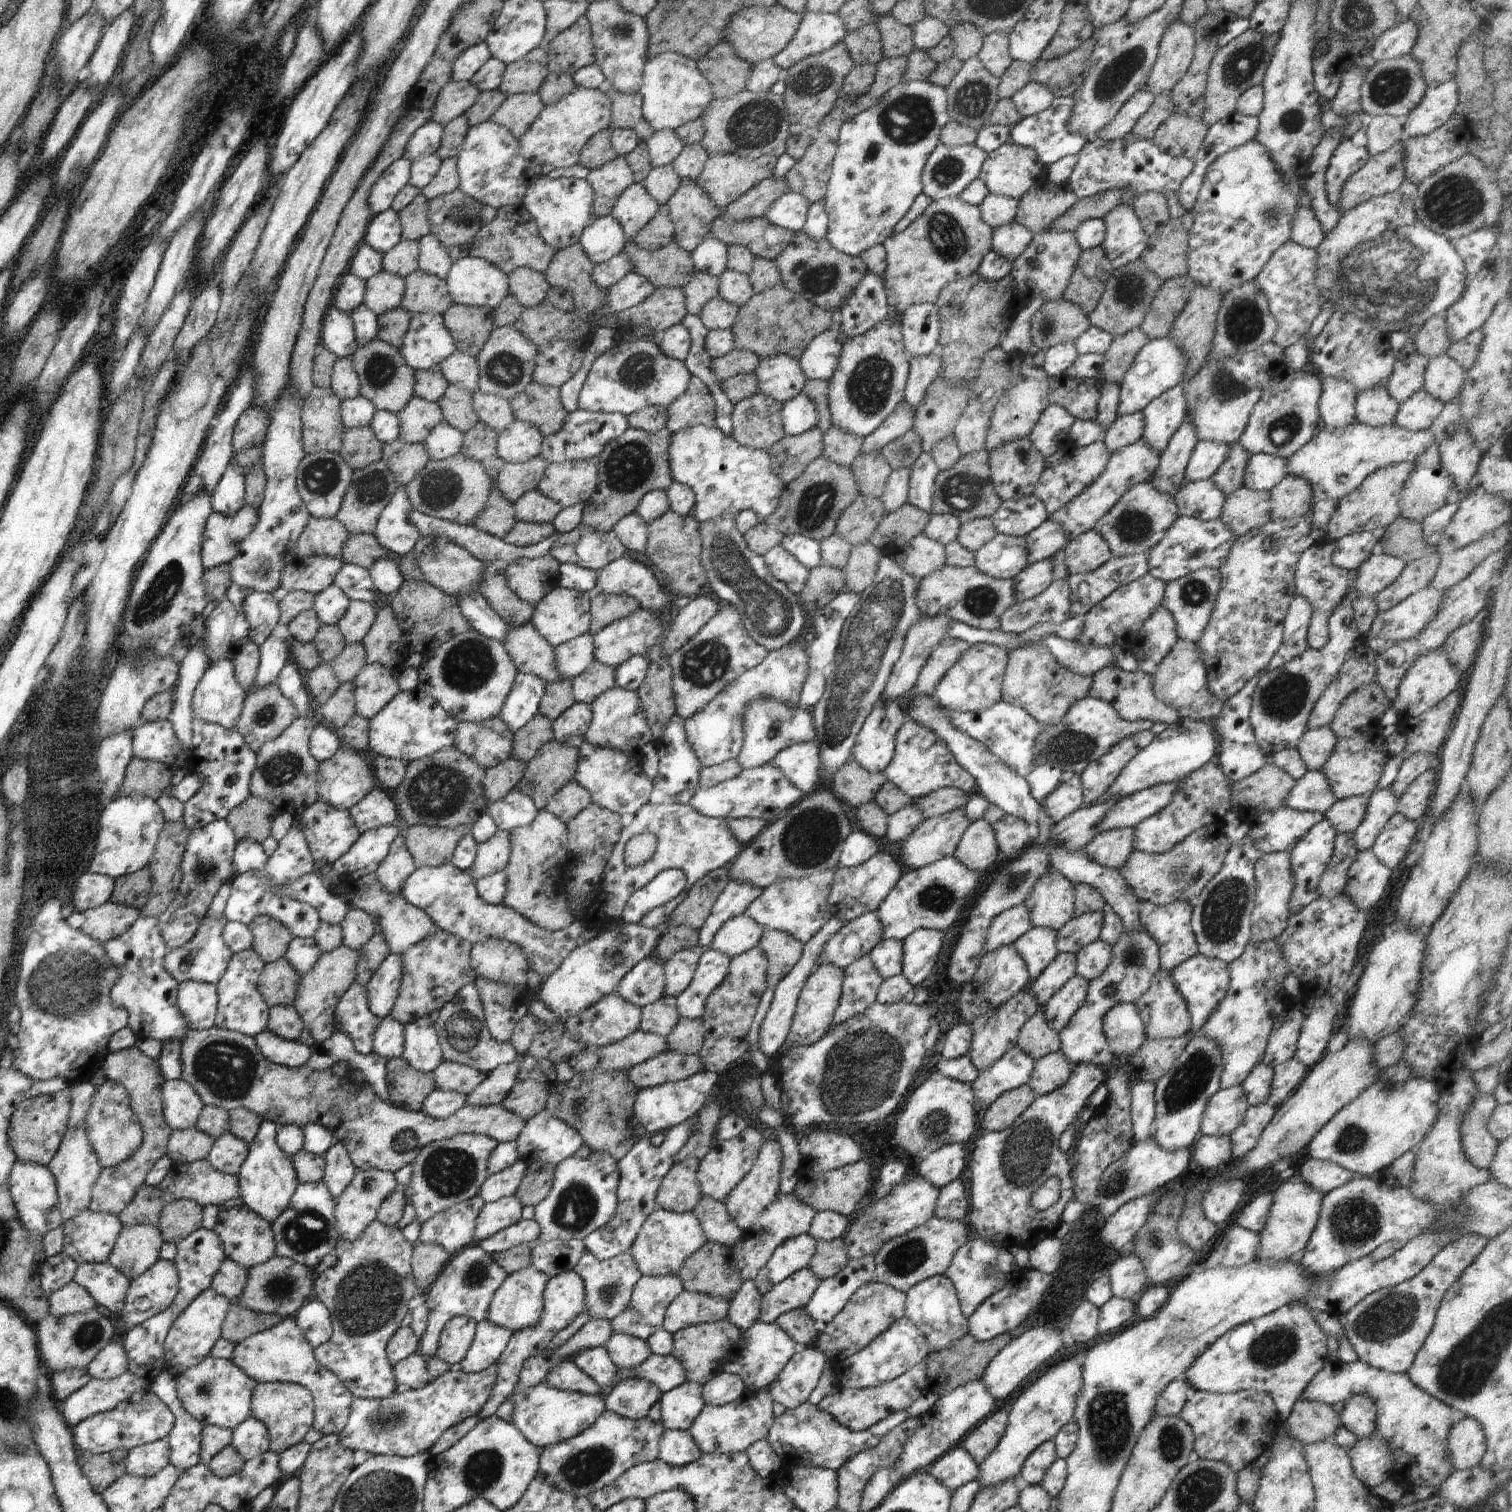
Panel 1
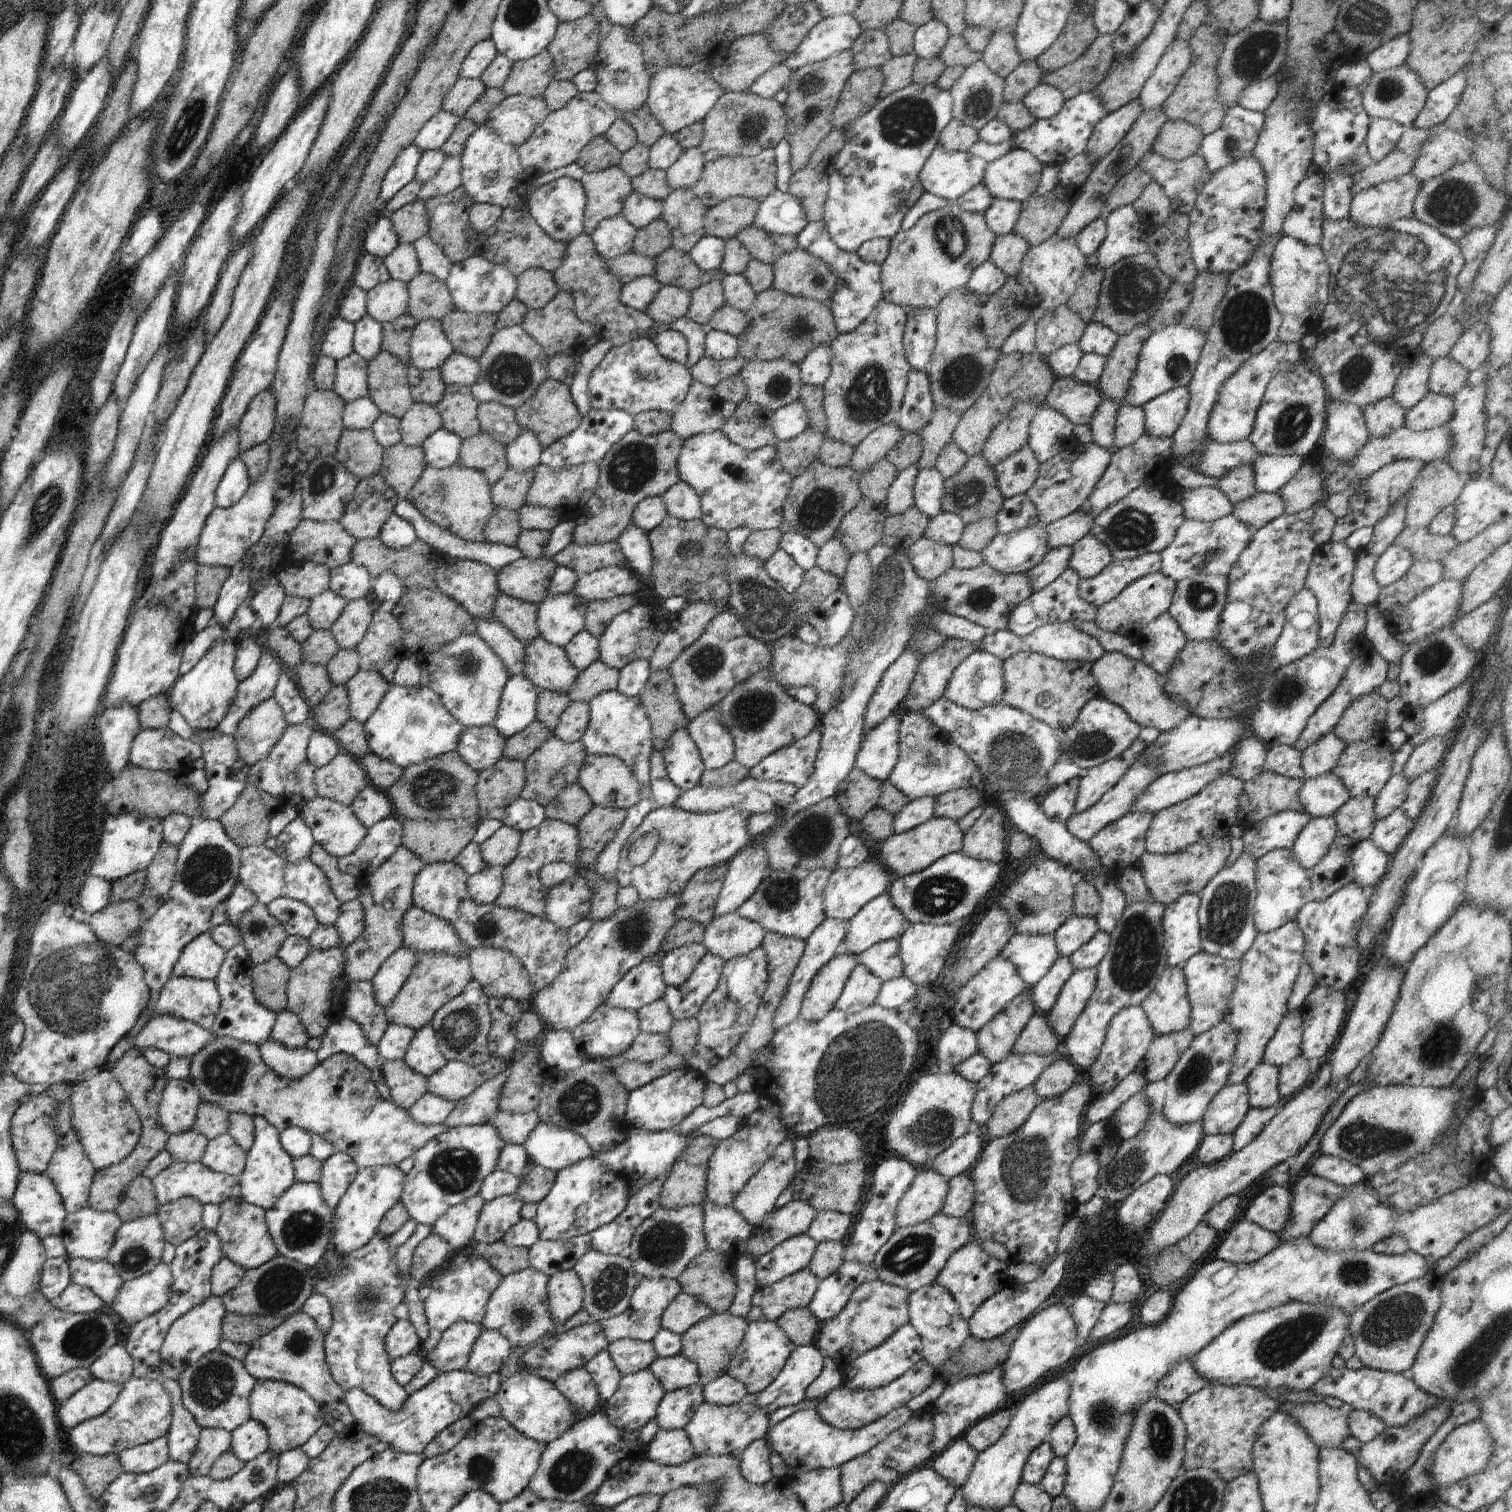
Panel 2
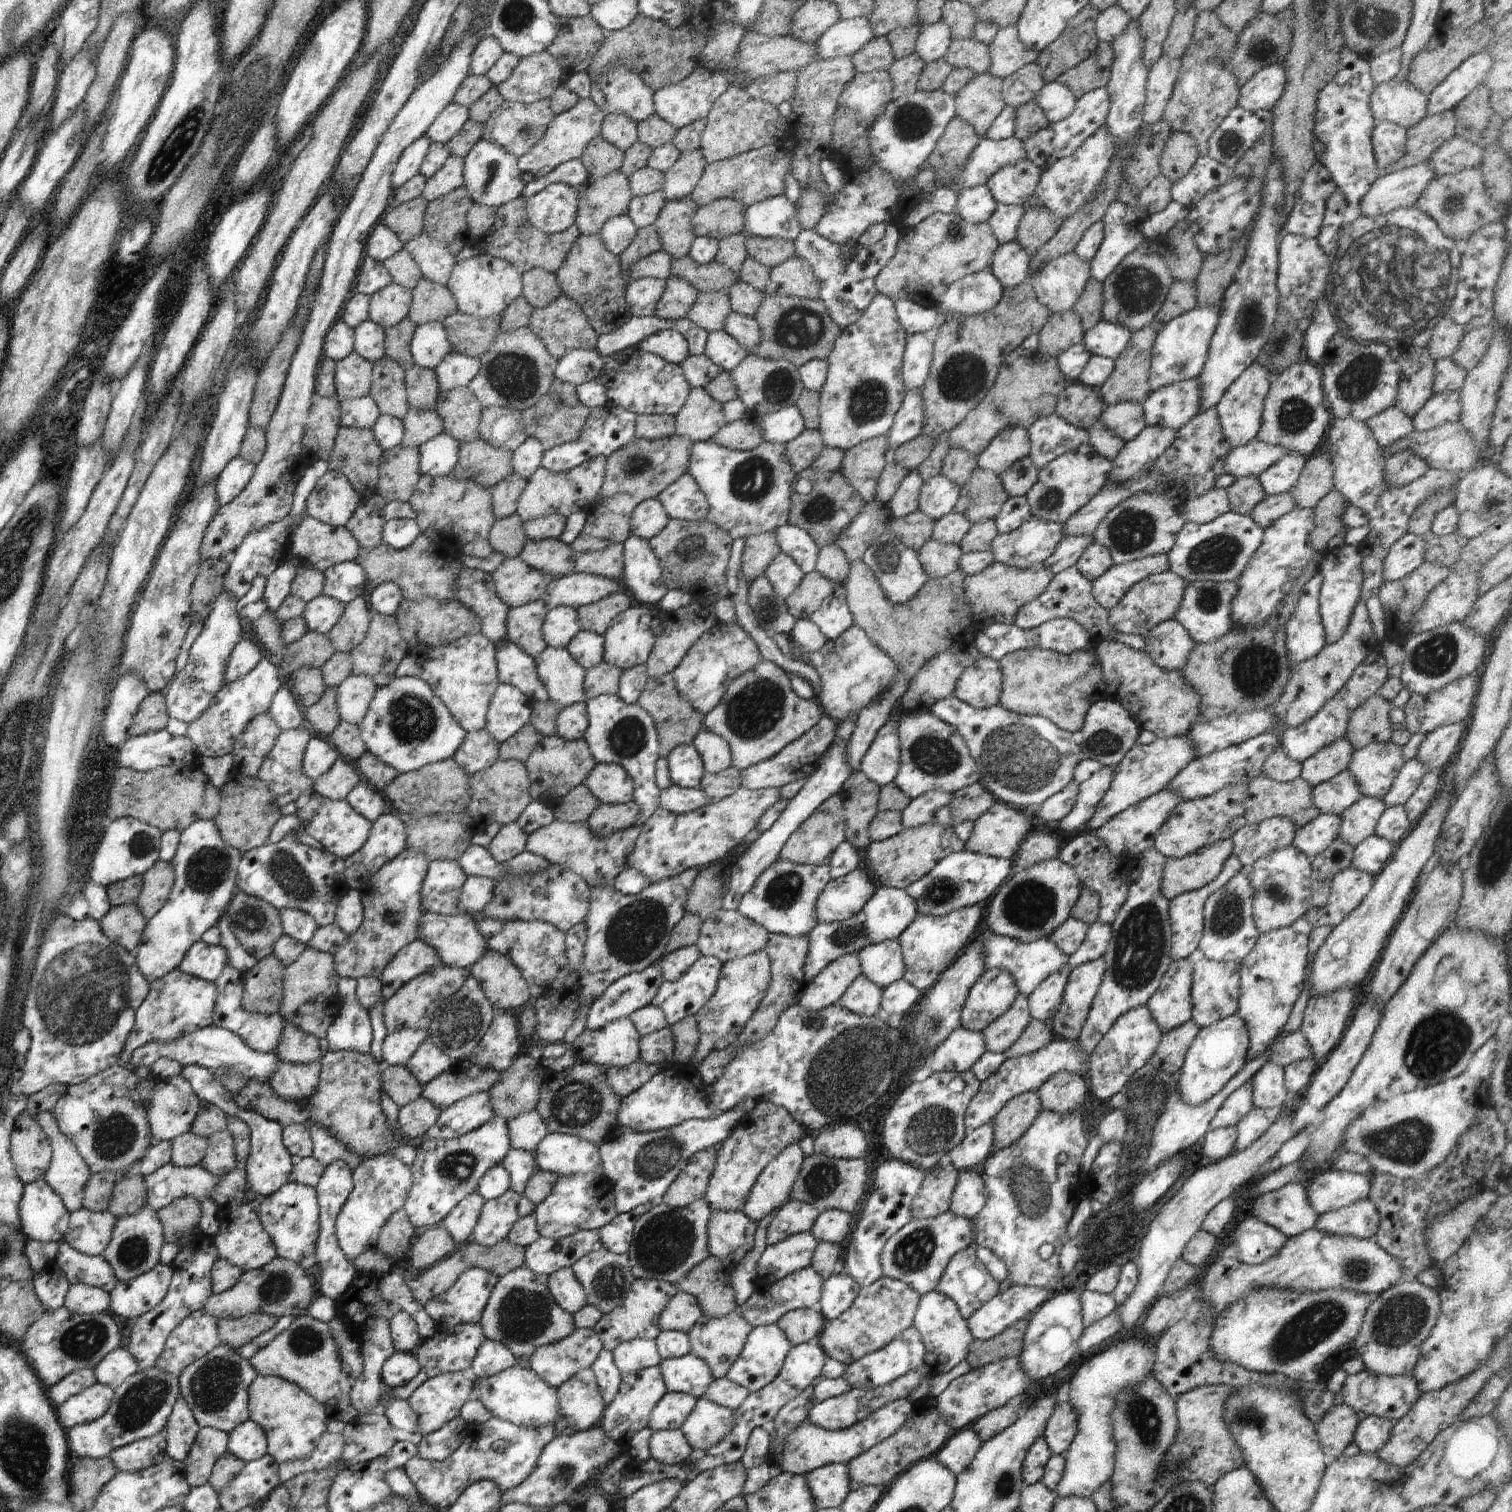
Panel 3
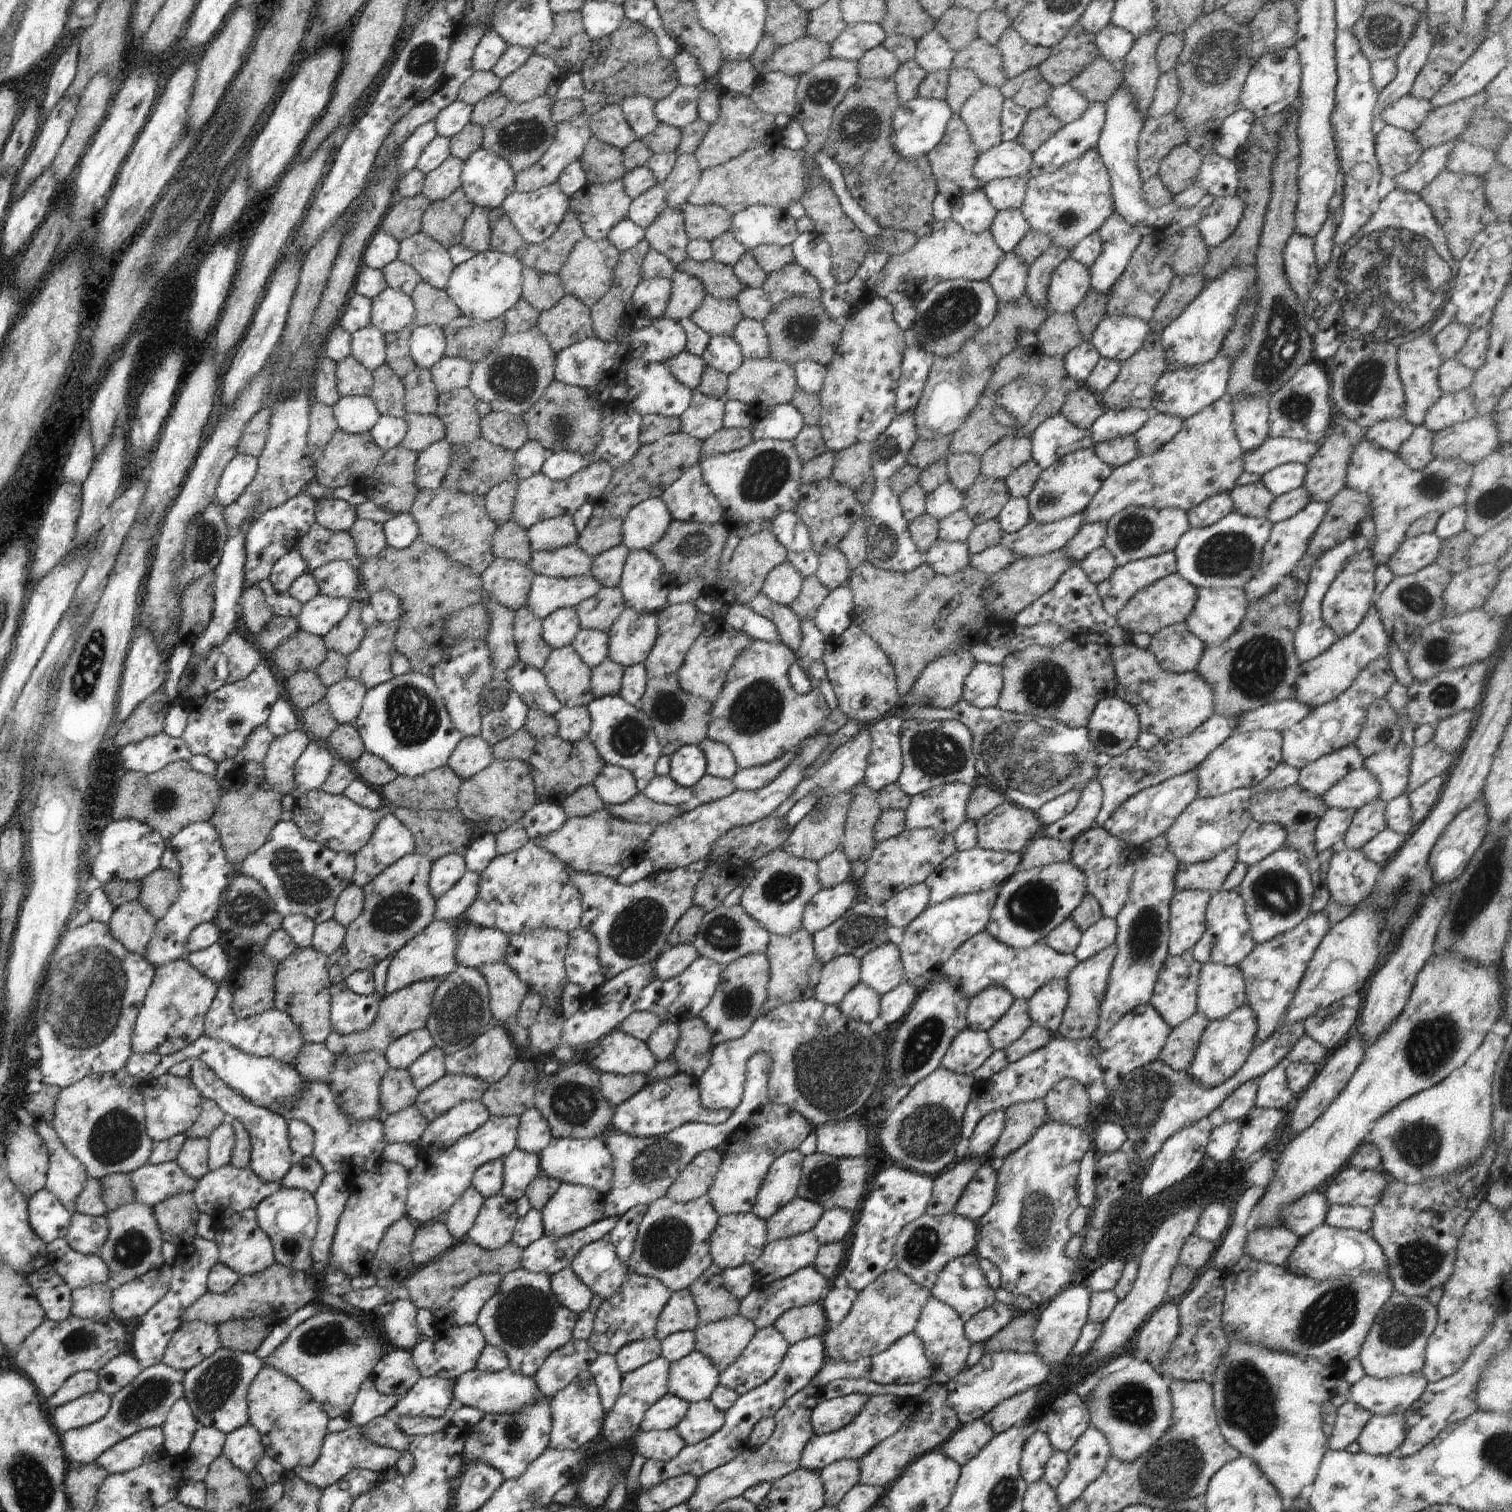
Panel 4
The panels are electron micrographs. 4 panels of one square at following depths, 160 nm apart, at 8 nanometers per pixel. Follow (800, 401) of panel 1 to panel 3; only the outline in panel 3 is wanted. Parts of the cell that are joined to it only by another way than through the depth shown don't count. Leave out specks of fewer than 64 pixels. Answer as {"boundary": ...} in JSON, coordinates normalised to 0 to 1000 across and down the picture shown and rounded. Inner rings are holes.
{"boundary":[[[526,269],[501,275],[500,278],[503,280],[507,292],[518,294],[525,291],[532,284],[531,275]]]}

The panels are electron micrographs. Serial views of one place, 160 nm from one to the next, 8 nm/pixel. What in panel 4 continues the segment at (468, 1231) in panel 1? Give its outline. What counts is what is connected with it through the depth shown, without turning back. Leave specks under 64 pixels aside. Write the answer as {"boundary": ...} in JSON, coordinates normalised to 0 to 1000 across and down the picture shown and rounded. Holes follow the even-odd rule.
{"boundary":[[[311,784],[294,803],[292,808],[302,821],[308,820],[310,814],[313,811],[320,794],[319,789]]]}

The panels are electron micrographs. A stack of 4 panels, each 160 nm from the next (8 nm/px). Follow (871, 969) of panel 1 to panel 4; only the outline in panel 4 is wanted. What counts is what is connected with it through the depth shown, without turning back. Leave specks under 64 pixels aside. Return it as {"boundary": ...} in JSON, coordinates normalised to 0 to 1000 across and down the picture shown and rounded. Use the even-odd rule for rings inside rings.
{"boundary":[[[569,649],[553,664],[558,672],[575,677],[579,675],[583,667],[583,658],[577,653]]]}

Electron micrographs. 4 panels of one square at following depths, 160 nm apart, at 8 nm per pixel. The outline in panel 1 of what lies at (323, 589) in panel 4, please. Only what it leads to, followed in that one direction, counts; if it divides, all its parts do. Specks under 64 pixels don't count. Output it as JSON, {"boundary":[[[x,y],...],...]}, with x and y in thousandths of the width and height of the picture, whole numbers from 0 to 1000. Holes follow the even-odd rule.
{"boundary":[[[228,372],[220,386],[226,389],[232,397],[245,399],[247,396],[249,389],[244,377],[234,372]]]}

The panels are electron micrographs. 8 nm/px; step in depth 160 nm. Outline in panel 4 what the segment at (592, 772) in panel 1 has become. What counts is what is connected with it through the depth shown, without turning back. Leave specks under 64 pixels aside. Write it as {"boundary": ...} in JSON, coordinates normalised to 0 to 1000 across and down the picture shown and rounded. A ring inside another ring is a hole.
{"boundary":[[[399,506],[392,519],[400,532],[413,532],[422,525],[418,511],[409,506]]]}

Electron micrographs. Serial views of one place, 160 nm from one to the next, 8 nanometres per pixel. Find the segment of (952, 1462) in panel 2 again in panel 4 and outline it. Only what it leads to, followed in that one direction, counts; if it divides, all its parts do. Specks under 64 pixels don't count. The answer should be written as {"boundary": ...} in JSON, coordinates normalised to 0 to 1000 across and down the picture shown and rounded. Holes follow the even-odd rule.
{"boundary":[[[646,938],[635,944],[623,956],[624,961],[638,970],[642,967],[649,958],[651,958],[658,947],[649,938]]]}

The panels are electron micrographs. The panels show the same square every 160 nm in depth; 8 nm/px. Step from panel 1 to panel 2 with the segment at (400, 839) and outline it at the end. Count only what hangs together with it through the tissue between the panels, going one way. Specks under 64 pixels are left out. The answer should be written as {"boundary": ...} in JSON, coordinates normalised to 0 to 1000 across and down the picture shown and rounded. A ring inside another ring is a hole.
{"boundary":[[[265,559],[255,570],[243,580],[242,586],[237,588],[236,595],[241,600],[241,614],[237,622],[226,626],[228,630],[228,645],[231,649],[245,649],[253,637],[267,626],[264,612],[267,604],[273,599],[273,585],[280,572],[277,566]]]}

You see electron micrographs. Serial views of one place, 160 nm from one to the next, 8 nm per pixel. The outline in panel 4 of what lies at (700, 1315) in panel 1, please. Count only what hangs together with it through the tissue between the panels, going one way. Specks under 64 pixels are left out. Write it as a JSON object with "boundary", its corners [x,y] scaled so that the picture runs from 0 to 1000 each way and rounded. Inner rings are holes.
{"boundary":[[[456,853],[446,854],[435,871],[433,885],[437,887],[446,881],[458,880],[463,874],[461,864]]]}

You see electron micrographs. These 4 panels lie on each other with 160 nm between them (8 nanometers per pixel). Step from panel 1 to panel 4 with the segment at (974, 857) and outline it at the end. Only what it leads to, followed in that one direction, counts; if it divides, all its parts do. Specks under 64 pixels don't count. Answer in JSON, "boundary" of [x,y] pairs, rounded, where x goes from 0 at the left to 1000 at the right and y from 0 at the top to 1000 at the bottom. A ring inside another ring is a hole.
{"boundary":[[[664,530],[645,543],[646,560],[661,564],[676,565],[689,546],[685,538],[668,530]]]}

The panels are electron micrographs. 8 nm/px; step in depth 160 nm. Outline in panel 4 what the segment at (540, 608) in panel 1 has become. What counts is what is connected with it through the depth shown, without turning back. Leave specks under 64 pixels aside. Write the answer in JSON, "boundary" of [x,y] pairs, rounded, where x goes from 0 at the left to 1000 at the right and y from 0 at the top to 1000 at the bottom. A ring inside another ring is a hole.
{"boundary":[[[380,401],[370,402],[358,411],[359,423],[365,429],[378,427],[384,416]]]}

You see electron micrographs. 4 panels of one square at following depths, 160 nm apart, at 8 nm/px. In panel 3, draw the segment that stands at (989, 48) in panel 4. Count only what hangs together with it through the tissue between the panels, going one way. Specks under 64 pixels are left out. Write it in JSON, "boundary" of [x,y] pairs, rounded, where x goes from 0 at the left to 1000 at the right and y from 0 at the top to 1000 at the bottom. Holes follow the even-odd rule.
{"boundary":[[[630,25],[625,39],[631,46],[641,45],[645,50],[653,48],[655,40],[654,30],[643,25]]]}

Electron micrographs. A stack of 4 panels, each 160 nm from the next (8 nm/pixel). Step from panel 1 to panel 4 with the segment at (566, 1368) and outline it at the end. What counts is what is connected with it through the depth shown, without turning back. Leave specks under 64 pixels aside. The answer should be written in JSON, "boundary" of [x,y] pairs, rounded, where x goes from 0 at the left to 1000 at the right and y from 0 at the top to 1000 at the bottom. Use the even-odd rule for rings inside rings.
{"boundary":[[[389,906],[384,907],[374,918],[370,919],[363,927],[365,946],[363,956],[367,958],[379,959],[389,955],[397,948],[401,933],[398,930],[396,919],[394,915],[393,909]]]}

